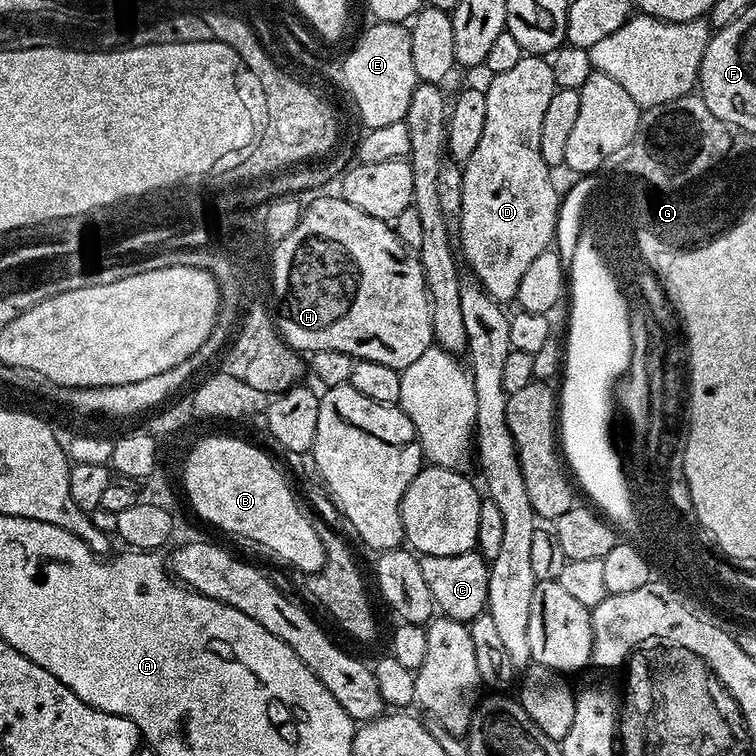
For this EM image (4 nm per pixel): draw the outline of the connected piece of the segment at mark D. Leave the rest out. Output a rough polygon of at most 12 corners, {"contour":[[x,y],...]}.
{"contour":[[525,54],[486,87],[458,252],[494,299],[556,235],[542,158],[557,87]]}

